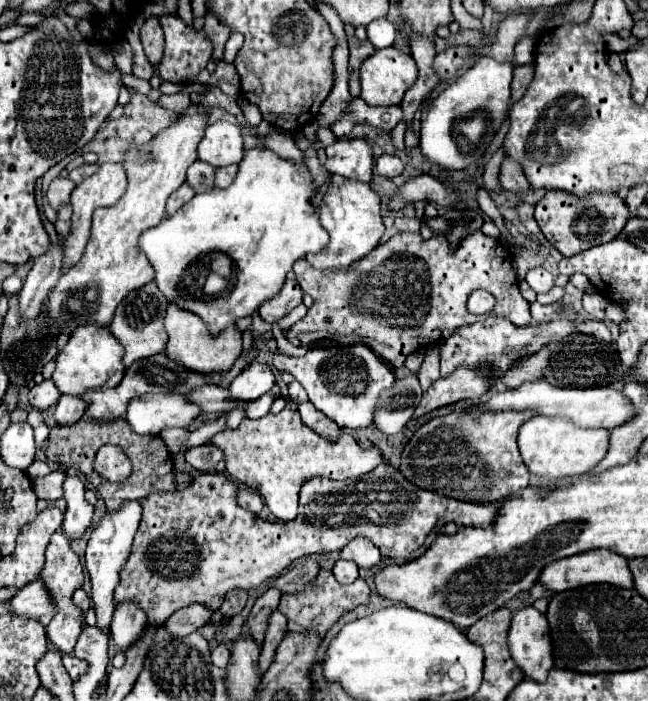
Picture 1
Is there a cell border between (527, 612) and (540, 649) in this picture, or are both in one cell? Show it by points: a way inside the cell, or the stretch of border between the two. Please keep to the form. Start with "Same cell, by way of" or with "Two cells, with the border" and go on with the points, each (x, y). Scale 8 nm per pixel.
Same cell, by way of (533, 624), (527, 636)

